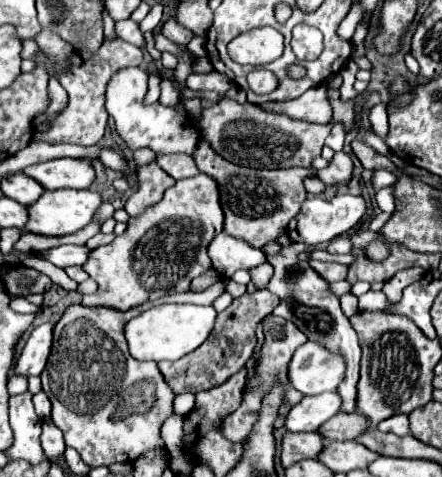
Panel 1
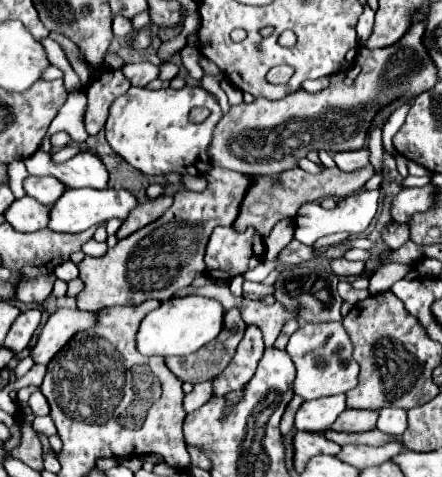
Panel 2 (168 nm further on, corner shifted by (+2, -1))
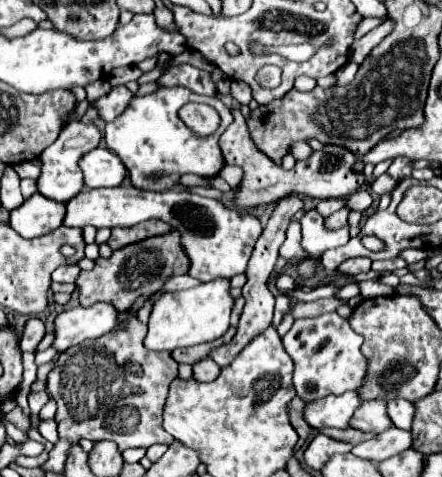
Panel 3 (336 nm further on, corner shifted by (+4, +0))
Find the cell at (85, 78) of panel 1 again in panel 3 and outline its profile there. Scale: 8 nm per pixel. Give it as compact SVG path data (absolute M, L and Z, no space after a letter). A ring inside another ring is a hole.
M119 85L119 87L113 87L107 95L93 101L93 107L99 113L99 119L109 123L123 113L123 109L129 105L131 97L133 97L133 93L125 85Z

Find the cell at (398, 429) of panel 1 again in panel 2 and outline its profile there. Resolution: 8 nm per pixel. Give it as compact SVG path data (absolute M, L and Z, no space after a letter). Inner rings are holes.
M383 408L377 428L391 436L401 436L407 430L407 412L403 408Z

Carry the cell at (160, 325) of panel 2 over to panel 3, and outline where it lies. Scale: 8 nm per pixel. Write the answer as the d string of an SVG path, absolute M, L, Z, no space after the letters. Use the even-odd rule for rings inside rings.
M215 279L193 289L165 293L149 315L149 333L145 337L145 347L153 351L173 351L179 347L191 347L207 341L219 339L229 329L229 315L233 309L233 299L229 295L229 279Z

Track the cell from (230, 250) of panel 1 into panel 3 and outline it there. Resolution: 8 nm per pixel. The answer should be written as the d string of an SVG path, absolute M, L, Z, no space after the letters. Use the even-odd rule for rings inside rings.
M115 187L115 189L85 189L67 201L67 215L63 217L65 227L131 227L147 219L163 219L171 227L181 231L183 249L191 259L189 275L199 281L231 279L237 273L245 273L251 251L263 231L259 219L251 213L241 215L235 209L223 207L215 199L191 195L187 191L165 191L151 193L139 191L137 187Z

